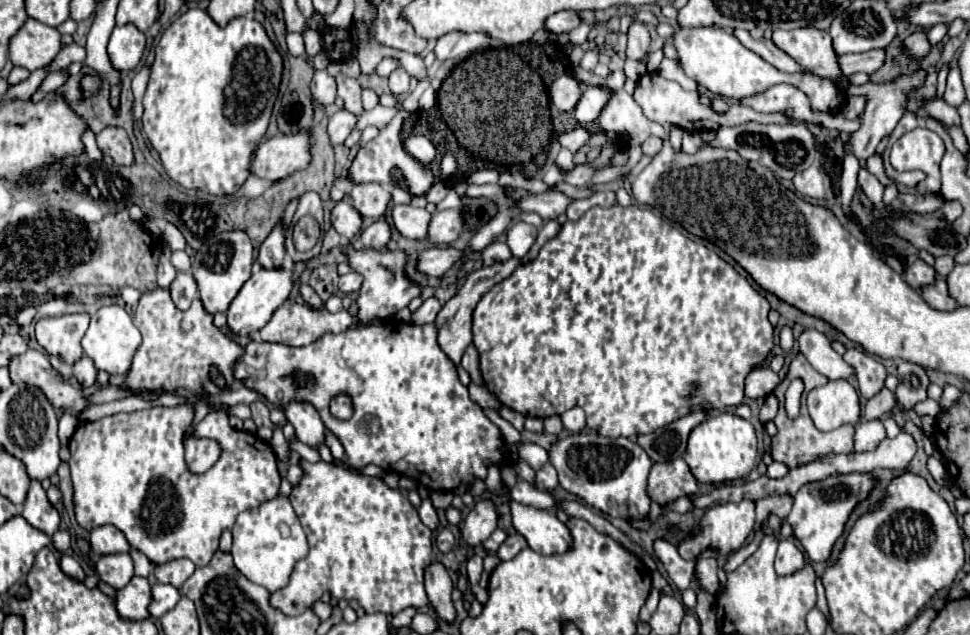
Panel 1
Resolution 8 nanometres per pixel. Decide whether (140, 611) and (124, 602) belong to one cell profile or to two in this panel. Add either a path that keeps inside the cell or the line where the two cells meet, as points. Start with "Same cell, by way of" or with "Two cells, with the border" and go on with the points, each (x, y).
Same cell, by way of (137, 613)

